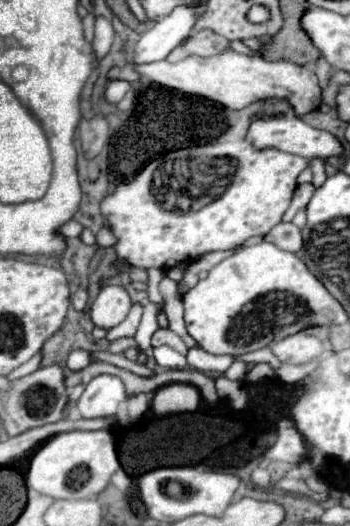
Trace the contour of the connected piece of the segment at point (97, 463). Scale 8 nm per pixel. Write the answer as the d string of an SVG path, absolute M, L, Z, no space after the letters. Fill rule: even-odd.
M73 430L55 434L35 452L25 482L27 488L51 498L89 498L103 492L109 484L109 478L119 468L121 464L115 452L115 438L109 430Z

